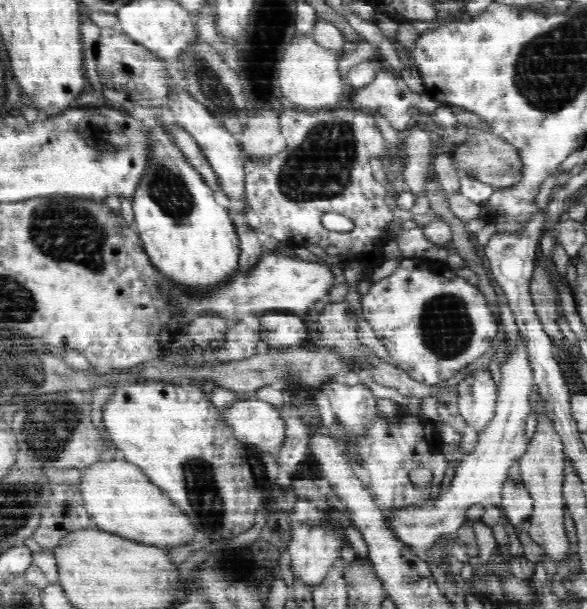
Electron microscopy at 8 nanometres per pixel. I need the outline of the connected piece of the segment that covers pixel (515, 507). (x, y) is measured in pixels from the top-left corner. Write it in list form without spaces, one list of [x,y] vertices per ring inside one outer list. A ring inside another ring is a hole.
[[[508,478],[501,488],[501,504],[514,530],[530,521],[534,501],[523,484]]]

